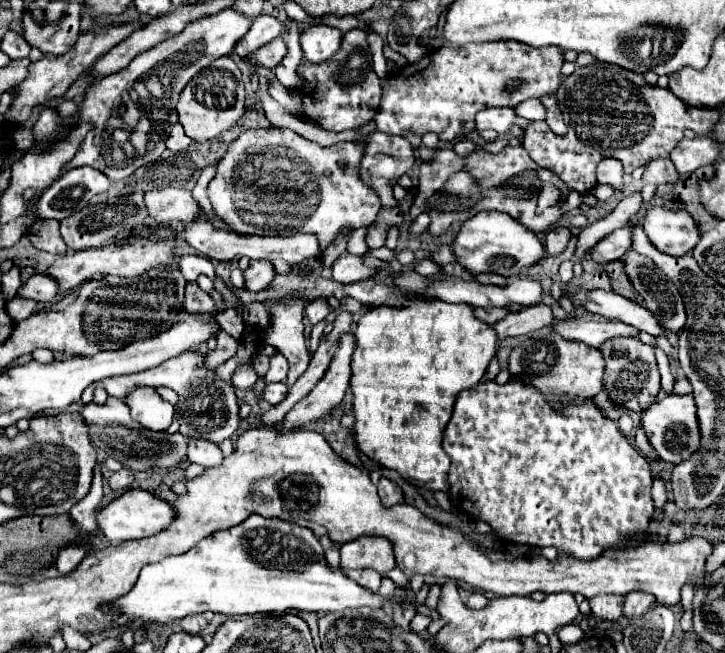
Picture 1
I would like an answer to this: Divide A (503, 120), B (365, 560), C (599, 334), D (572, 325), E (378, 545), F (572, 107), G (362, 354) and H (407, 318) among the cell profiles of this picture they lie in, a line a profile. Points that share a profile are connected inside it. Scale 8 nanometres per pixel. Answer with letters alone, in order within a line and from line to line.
A
B E
C D
F
G H

